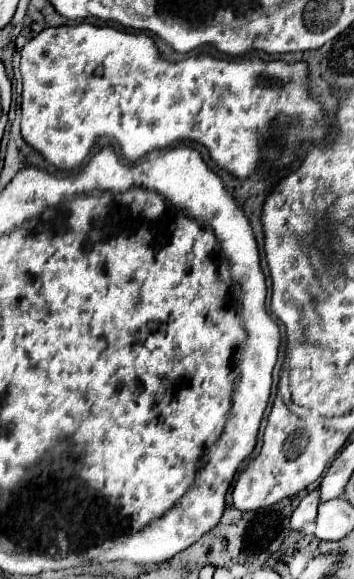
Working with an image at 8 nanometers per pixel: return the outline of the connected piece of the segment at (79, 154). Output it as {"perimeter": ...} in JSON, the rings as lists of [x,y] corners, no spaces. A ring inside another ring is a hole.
{"perimeter":[[[88,22],[46,28],[36,38],[26,42],[20,54],[20,74],[24,82],[22,138],[50,164],[62,170],[78,168],[90,154],[94,140],[100,136],[116,138],[122,156],[130,162],[152,150],[166,148],[172,142],[192,140],[206,146],[212,160],[220,168],[238,180],[246,180],[260,164],[260,142],[271,129],[271,122],[273,129],[281,130],[281,139],[284,140],[284,152],[272,166],[274,170],[290,166],[304,142],[318,144],[332,128],[322,104],[318,104],[310,94],[306,62],[264,62],[258,56],[220,60],[210,54],[190,56],[182,62],[168,62],[162,58],[150,36],[144,36],[142,32],[124,32],[112,26],[94,26]]]}

